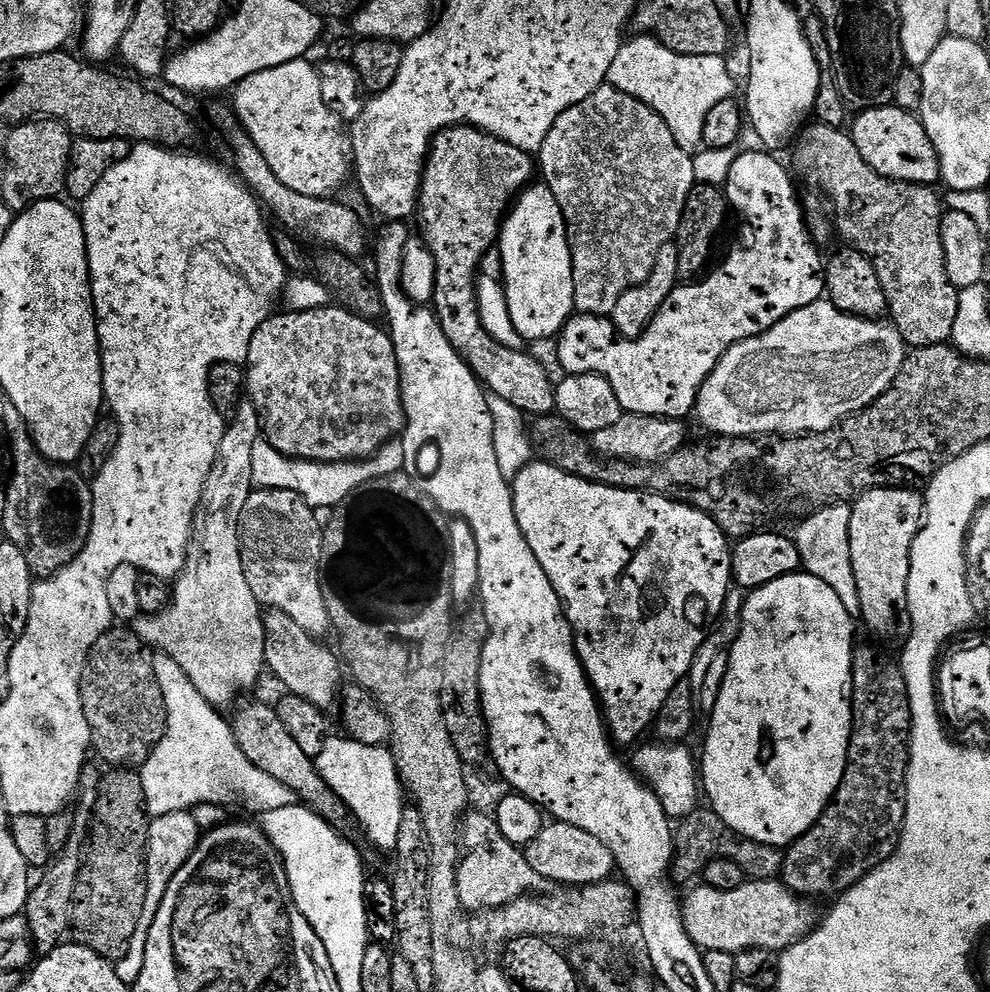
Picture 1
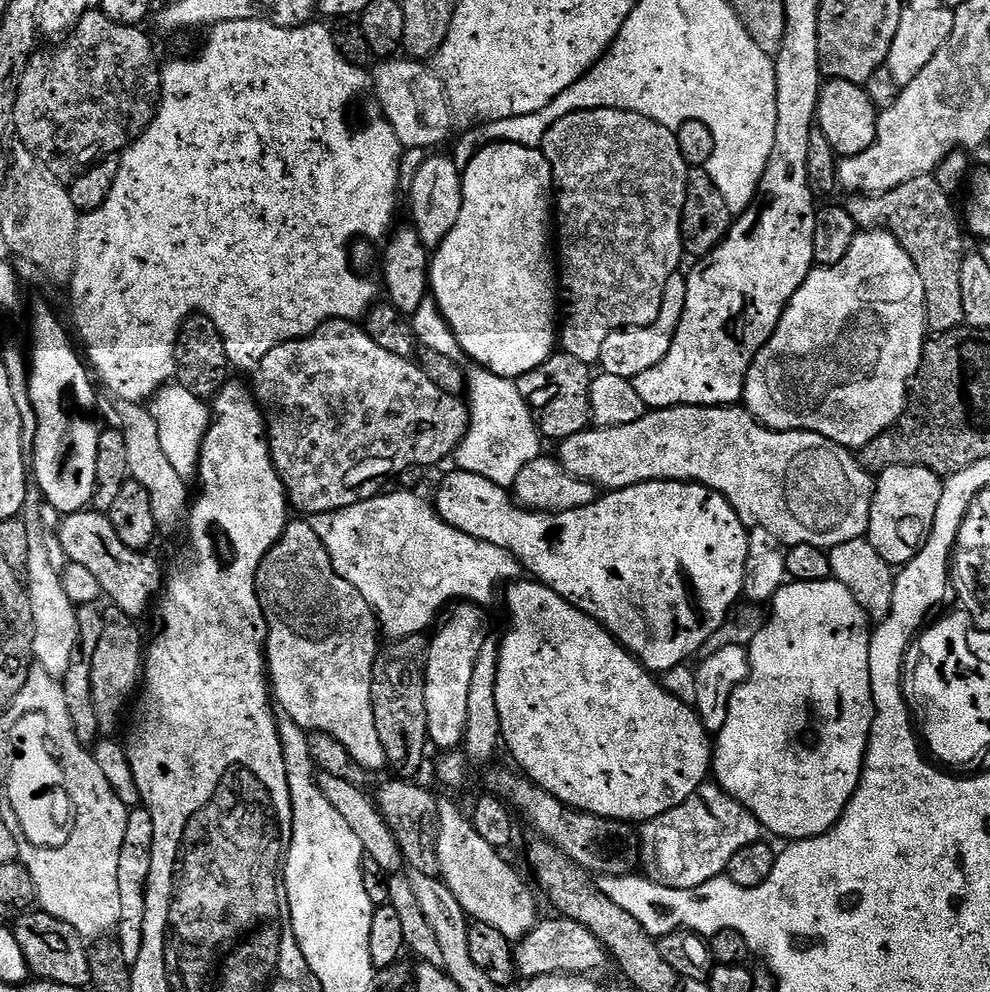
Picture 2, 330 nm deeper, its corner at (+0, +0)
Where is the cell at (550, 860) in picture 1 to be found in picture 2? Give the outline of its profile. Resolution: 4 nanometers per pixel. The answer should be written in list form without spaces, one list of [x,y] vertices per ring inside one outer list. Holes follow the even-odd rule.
[[[705,782],[700,785],[698,791],[690,794],[690,798],[686,798],[686,802],[682,802],[682,806],[653,820],[643,821],[638,835],[643,875],[653,880],[655,884],[667,888],[690,890],[710,882],[715,876],[725,875],[730,858],[734,858],[734,854],[738,854],[742,846],[761,843],[762,829],[758,818],[754,818],[754,814],[750,814],[750,810],[741,806],[734,797],[726,795],[719,784]]]

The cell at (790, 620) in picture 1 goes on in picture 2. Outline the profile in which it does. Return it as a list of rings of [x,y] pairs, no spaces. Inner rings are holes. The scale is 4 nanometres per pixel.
[[[831,578],[822,582],[785,582],[778,590],[778,594],[770,601],[770,615],[761,632],[747,645],[748,677],[734,690],[730,698],[730,710],[726,714],[726,726],[715,733],[712,750],[711,775],[715,783],[726,795],[735,798],[754,818],[758,818],[761,829],[765,833],[773,832],[776,836],[785,836],[785,841],[808,840],[812,836],[820,836],[828,832],[839,822],[846,806],[852,801],[852,795],[860,785],[860,775],[864,772],[864,755],[868,753],[868,739],[872,729],[872,720],[876,717],[876,707],[872,701],[872,687],[870,686],[870,642],[873,629],[862,606],[842,586],[842,582]]]

